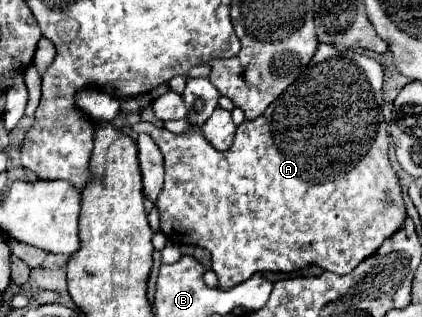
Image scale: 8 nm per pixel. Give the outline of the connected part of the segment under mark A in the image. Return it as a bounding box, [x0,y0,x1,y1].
[136,44,406,290]

